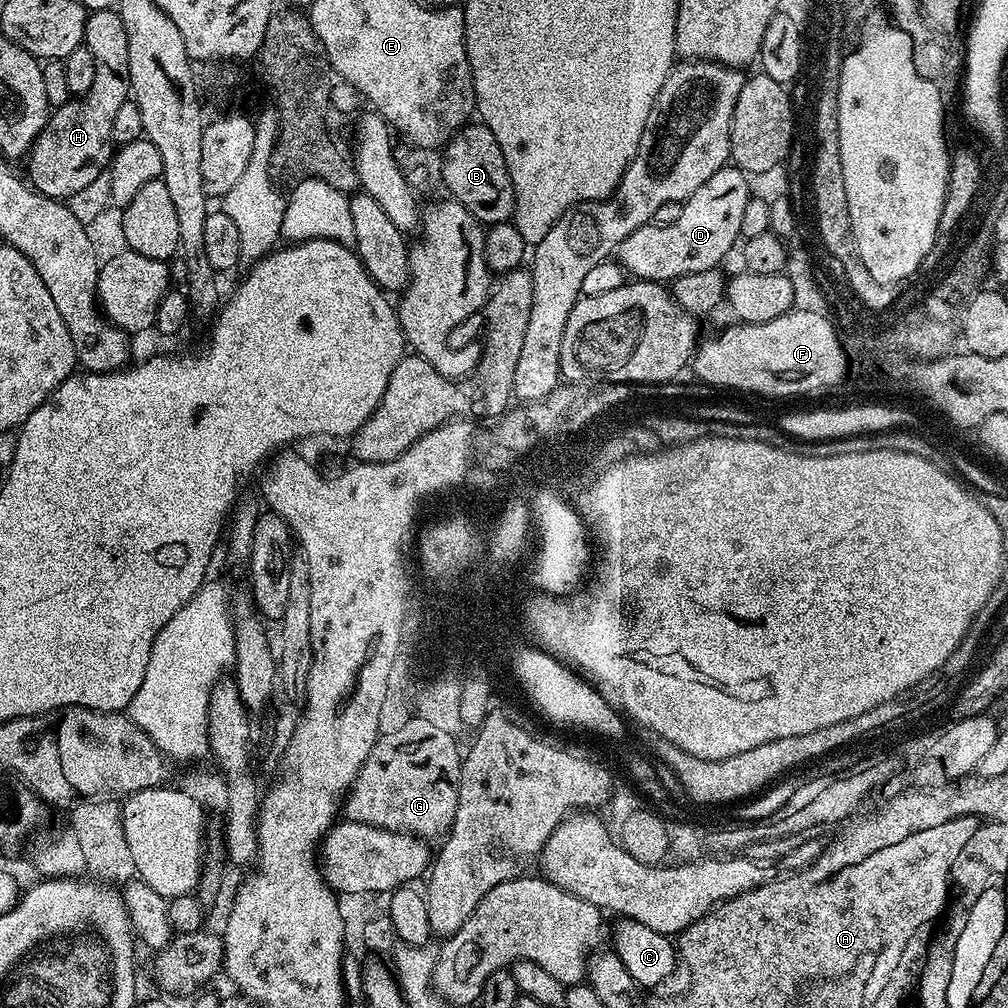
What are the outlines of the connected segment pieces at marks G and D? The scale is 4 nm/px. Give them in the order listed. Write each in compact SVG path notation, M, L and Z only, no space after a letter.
M408 718L390 734L381 735L342 801L343 815L348 815L345 817L354 824L369 824L391 832L408 832L421 838L443 837L452 828L454 814L458 810L462 752L456 749L456 741L455 735L441 730L431 718Z
M725 166L716 173L686 201L680 204L678 219L669 224L643 224L634 234L630 234L614 253L615 259L619 260L629 277L637 280L655 280L657 282L671 282L702 270L710 270L723 265L724 255L735 246L736 240L741 239L740 227L742 226L742 214L746 212L746 206L750 199L748 193L749 177L735 166Z

